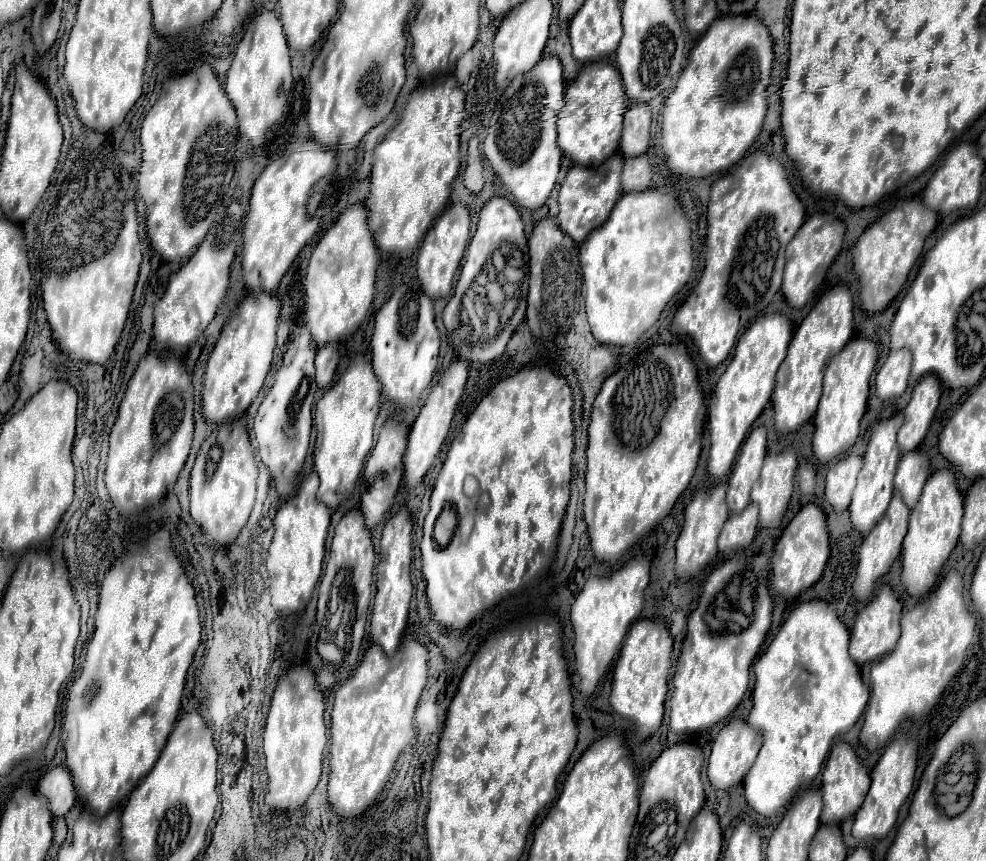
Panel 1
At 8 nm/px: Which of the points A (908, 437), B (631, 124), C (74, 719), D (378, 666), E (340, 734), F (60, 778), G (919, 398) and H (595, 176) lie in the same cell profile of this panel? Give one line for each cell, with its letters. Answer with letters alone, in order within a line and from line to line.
A G
B
C
D E
F
H

